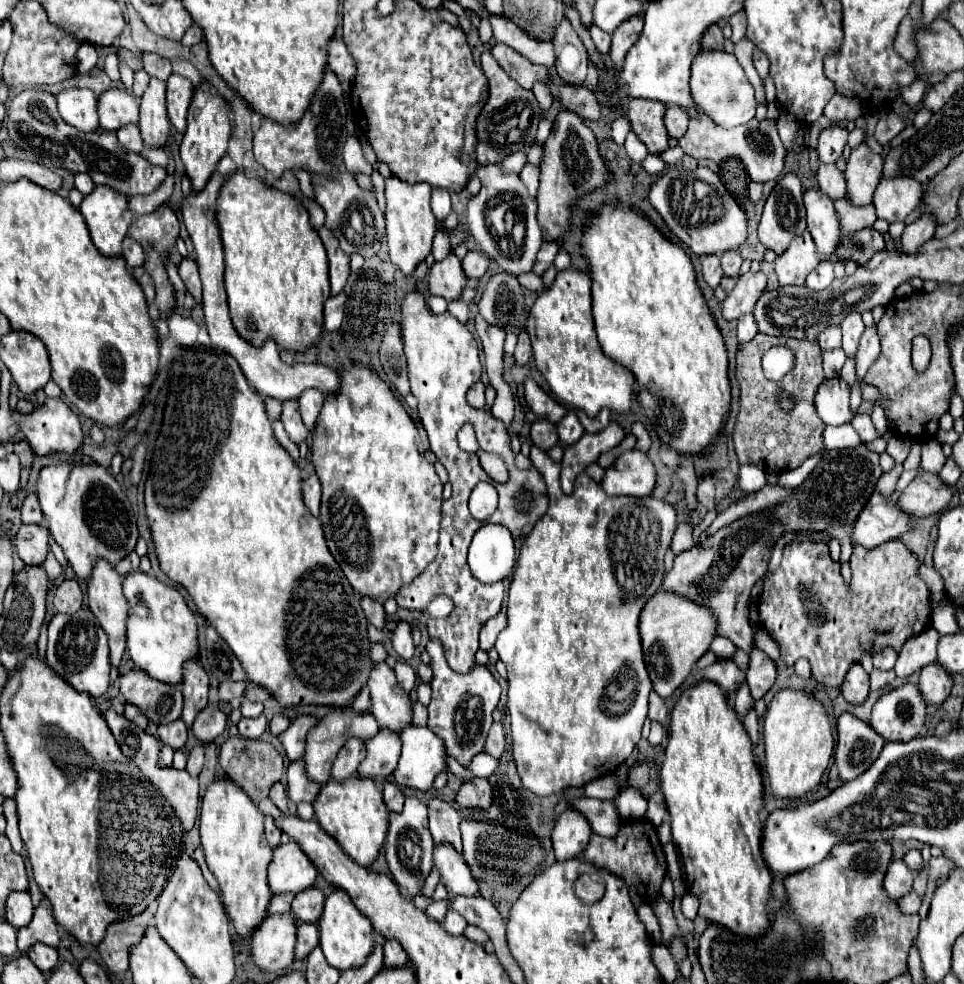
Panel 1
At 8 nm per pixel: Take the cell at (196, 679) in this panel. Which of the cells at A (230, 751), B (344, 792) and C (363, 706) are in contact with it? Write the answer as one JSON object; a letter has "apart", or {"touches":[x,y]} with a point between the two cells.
{"A":"apart","B":"apart","C":"apart"}

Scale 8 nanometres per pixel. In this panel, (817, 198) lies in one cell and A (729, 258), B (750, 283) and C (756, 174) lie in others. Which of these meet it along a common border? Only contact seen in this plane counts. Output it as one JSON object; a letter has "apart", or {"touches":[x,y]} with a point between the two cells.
{"A":"apart","B":"apart","C":"apart"}

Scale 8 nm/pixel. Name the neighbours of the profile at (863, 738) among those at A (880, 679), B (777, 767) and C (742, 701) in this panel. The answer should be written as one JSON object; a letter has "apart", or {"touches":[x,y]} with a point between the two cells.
{"A":"apart","B":{"touches":[834,750]},"C":"apart"}

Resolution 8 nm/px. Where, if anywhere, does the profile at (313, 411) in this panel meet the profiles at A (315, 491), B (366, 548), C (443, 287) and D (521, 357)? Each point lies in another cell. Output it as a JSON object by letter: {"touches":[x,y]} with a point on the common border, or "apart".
{"A":"apart","B":{"touches":[319,415]},"C":"apart","D":"apart"}

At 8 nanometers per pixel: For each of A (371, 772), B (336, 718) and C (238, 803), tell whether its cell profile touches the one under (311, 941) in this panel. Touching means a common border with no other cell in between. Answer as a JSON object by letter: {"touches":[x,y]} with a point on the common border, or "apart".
{"A":"apart","B":"apart","C":"apart"}

